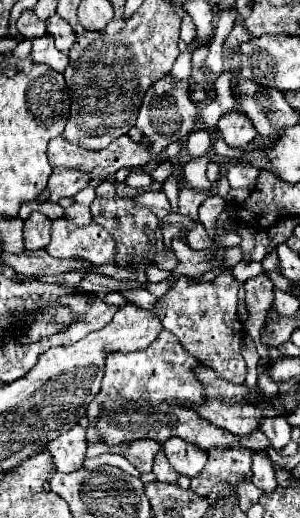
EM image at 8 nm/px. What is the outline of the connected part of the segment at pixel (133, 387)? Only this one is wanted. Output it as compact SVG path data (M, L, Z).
M163 330L159 338L143 352L131 352L131 354L107 354L107 366L103 376L103 386L97 398L89 404L89 430L87 430L87 442L99 442L99 434L95 430L95 422L99 416L101 400L107 396L125 396L125 398L147 398L149 402L171 402L171 404L191 404L203 402L203 388L195 382L195 376L191 370L199 366L199 360L195 360L179 340Z

